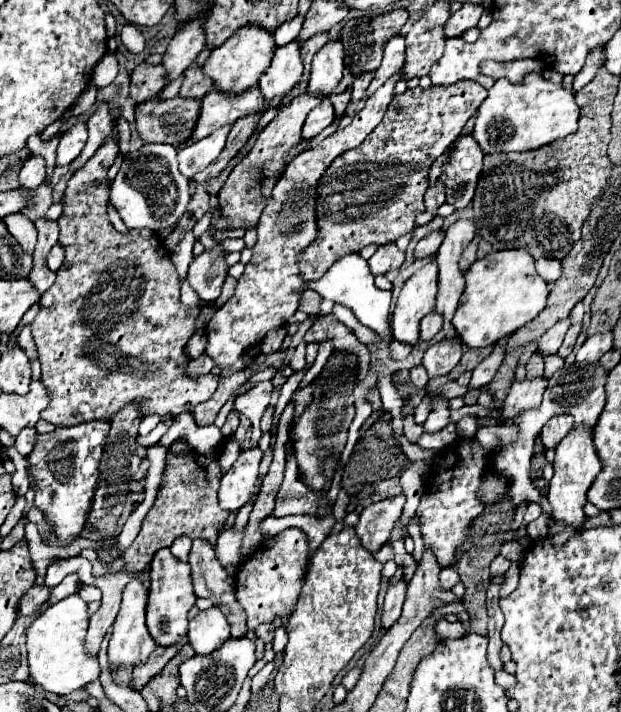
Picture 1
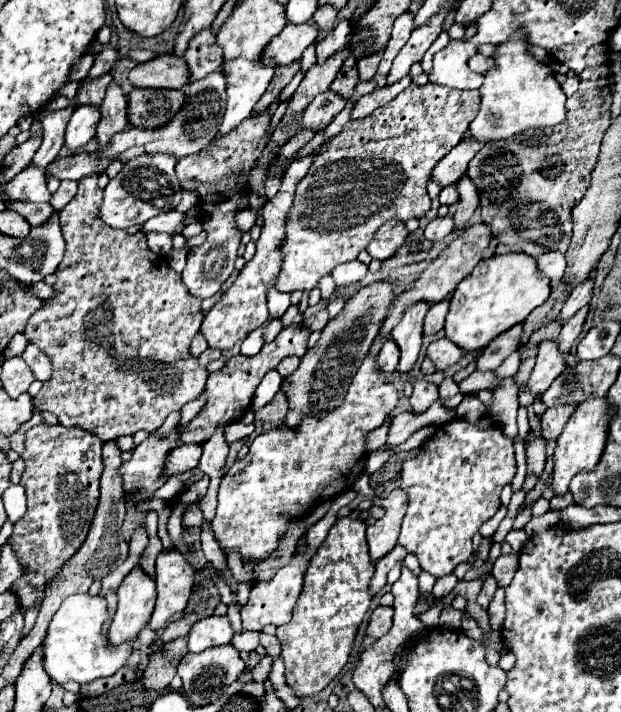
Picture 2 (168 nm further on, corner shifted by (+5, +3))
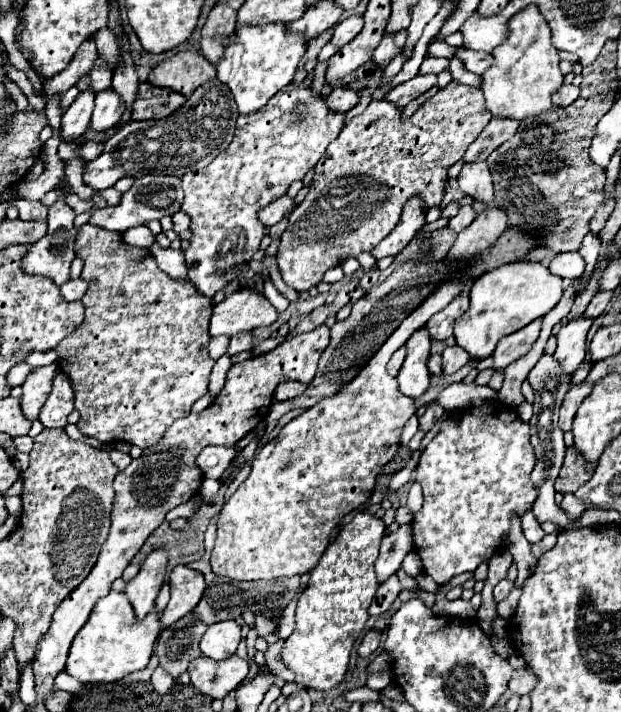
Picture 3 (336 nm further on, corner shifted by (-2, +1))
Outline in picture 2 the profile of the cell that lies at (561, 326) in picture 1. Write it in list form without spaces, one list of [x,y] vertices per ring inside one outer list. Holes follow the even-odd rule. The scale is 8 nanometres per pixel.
[[[588,280],[570,292],[570,296],[568,296],[568,300],[566,300],[566,304],[564,304],[564,308],[556,320],[566,324],[582,306],[586,306],[590,302],[590,296],[592,296],[592,282]]]

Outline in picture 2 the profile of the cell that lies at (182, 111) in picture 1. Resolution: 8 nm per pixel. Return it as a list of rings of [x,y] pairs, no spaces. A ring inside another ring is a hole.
[[[140,90],[128,94],[128,120],[136,128],[154,130],[170,122],[182,108],[186,96],[182,90]]]

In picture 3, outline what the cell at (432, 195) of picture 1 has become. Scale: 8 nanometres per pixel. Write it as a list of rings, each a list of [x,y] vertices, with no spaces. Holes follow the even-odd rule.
[[[491,118],[491,122],[485,126],[485,130],[479,134],[475,144],[469,146],[463,160],[465,162],[481,162],[487,160],[487,156],[499,148],[503,142],[511,140],[519,128],[517,120],[511,118]]]

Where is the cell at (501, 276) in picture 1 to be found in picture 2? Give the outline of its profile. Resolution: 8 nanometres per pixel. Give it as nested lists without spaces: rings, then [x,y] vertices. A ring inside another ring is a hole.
[[[510,252],[480,260],[472,274],[458,284],[450,298],[450,312],[444,324],[446,338],[466,352],[480,350],[498,334],[524,322],[536,306],[546,302],[548,296],[550,280],[538,272],[532,256],[524,252]]]

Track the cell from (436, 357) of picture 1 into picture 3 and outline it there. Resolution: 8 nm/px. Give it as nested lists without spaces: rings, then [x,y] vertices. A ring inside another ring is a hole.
[[[449,346],[443,350],[443,374],[453,374],[457,372],[461,366],[465,366],[469,362],[469,354],[461,348],[461,346]]]

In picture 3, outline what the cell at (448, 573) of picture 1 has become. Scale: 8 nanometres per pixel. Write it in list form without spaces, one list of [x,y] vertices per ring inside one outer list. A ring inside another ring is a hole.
[[[575,446],[567,448],[567,456],[565,456],[565,464],[561,468],[561,474],[555,482],[555,488],[560,492],[575,492],[579,486],[583,486],[585,482],[591,480],[593,472],[597,468],[597,462],[587,462],[581,452]]]

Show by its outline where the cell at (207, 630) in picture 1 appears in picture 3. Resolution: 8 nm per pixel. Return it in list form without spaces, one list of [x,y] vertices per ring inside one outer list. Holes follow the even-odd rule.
[[[225,620],[209,626],[201,640],[201,654],[213,660],[225,660],[235,654],[241,642],[241,626],[235,620]]]

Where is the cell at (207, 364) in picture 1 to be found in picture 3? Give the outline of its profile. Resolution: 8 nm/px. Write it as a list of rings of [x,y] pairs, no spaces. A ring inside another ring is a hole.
[[[239,332],[231,338],[231,344],[229,344],[229,350],[227,354],[229,356],[235,356],[237,352],[243,352],[243,350],[251,350],[253,348],[253,342],[255,342],[255,334],[253,332]]]

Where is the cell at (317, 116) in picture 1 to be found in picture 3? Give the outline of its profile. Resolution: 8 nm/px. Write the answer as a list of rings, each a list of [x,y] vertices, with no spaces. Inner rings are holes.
[[[333,88],[325,98],[327,104],[339,112],[349,112],[359,104],[359,92],[353,88]]]

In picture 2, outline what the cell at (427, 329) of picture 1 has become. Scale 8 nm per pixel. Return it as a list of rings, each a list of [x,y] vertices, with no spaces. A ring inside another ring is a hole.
[[[442,300],[442,302],[436,302],[430,306],[426,318],[424,318],[424,334],[430,336],[430,334],[436,334],[442,330],[444,326],[444,318],[448,314],[448,300]]]

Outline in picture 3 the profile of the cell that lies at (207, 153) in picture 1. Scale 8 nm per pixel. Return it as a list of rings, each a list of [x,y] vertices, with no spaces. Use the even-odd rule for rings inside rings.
[[[283,22],[265,26],[239,26],[233,38],[225,38],[225,52],[217,62],[217,80],[227,84],[239,106],[239,114],[261,110],[283,86],[291,84],[297,66],[307,50],[307,38],[295,34]]]

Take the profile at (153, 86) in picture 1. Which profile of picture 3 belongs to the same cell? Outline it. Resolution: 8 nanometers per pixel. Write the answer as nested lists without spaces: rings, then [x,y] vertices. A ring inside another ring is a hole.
[[[177,52],[151,70],[149,82],[191,96],[199,84],[205,84],[215,76],[215,66],[201,52]]]

